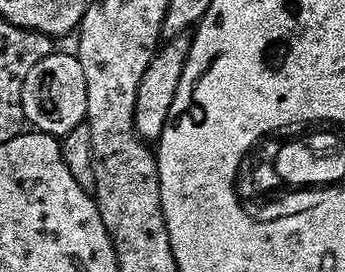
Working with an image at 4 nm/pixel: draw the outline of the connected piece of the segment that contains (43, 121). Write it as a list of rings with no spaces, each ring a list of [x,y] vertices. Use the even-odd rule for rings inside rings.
[[[53,51],[26,73],[22,83],[22,109],[25,120],[35,130],[59,139],[74,129],[75,125],[85,122],[86,102],[86,77],[83,76],[81,62],[70,51]]]

